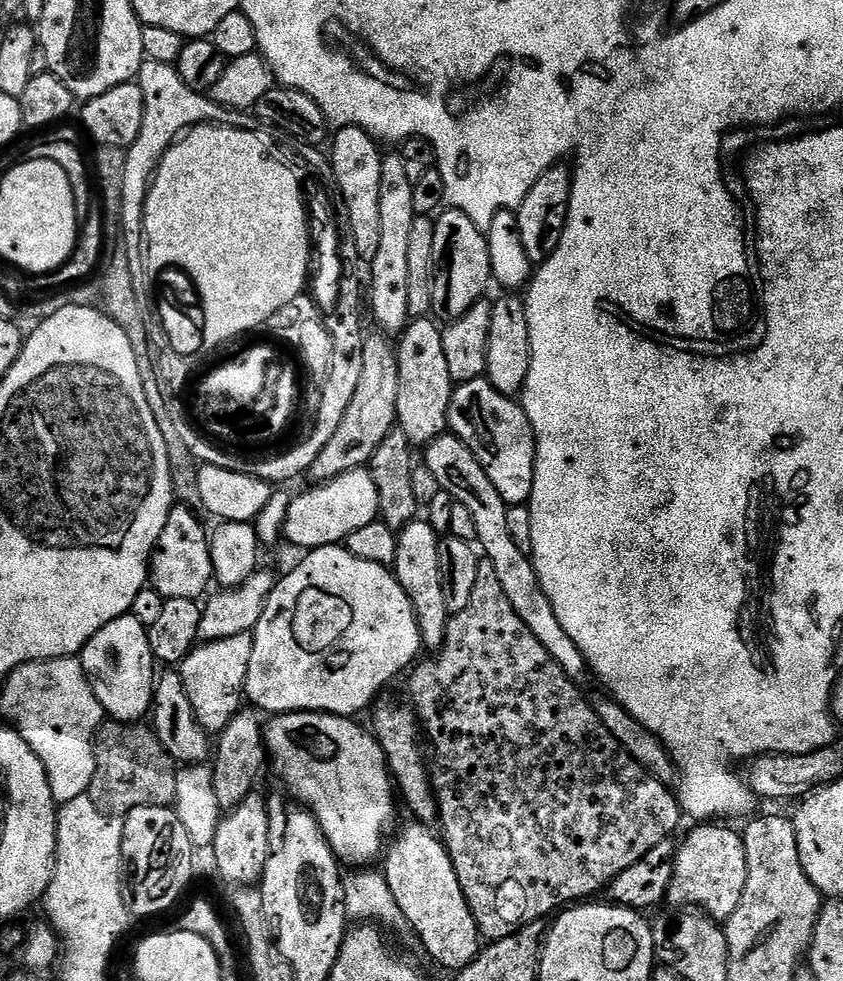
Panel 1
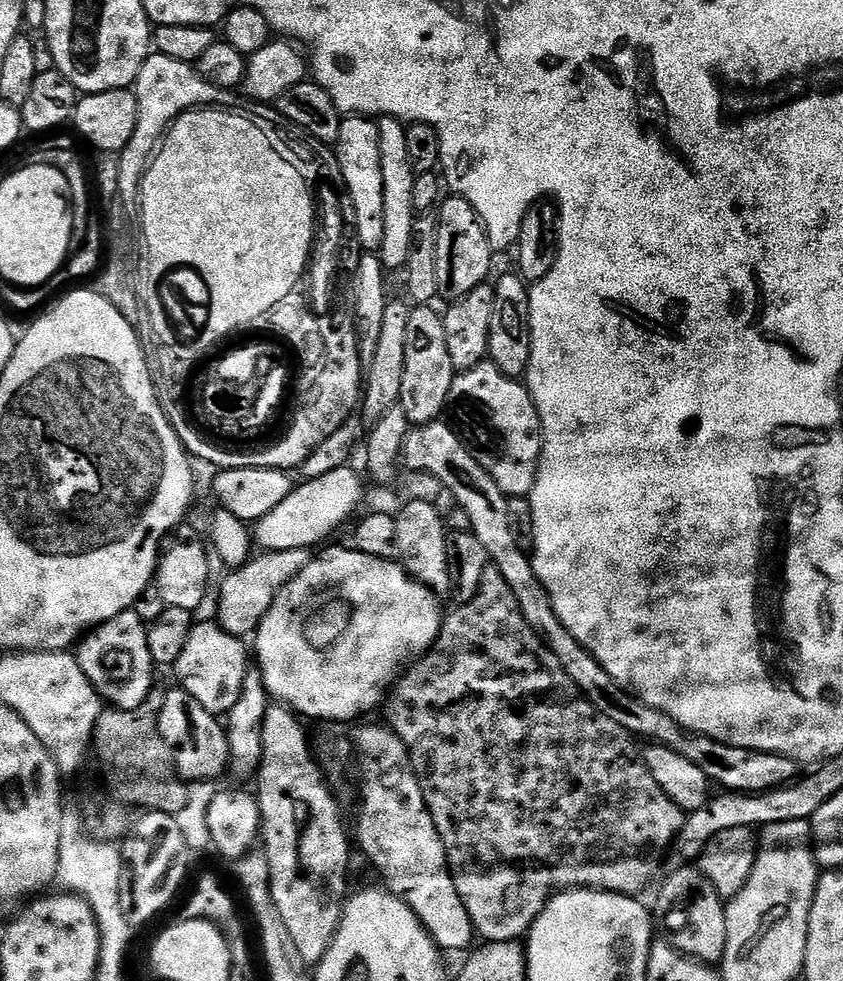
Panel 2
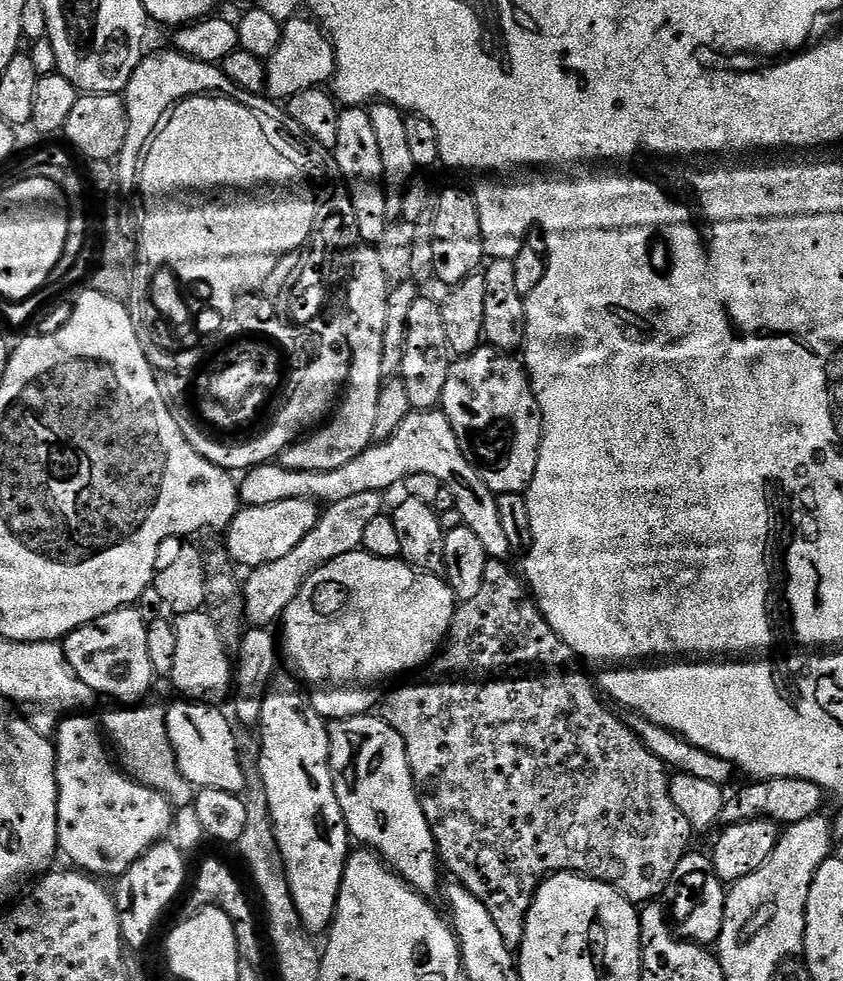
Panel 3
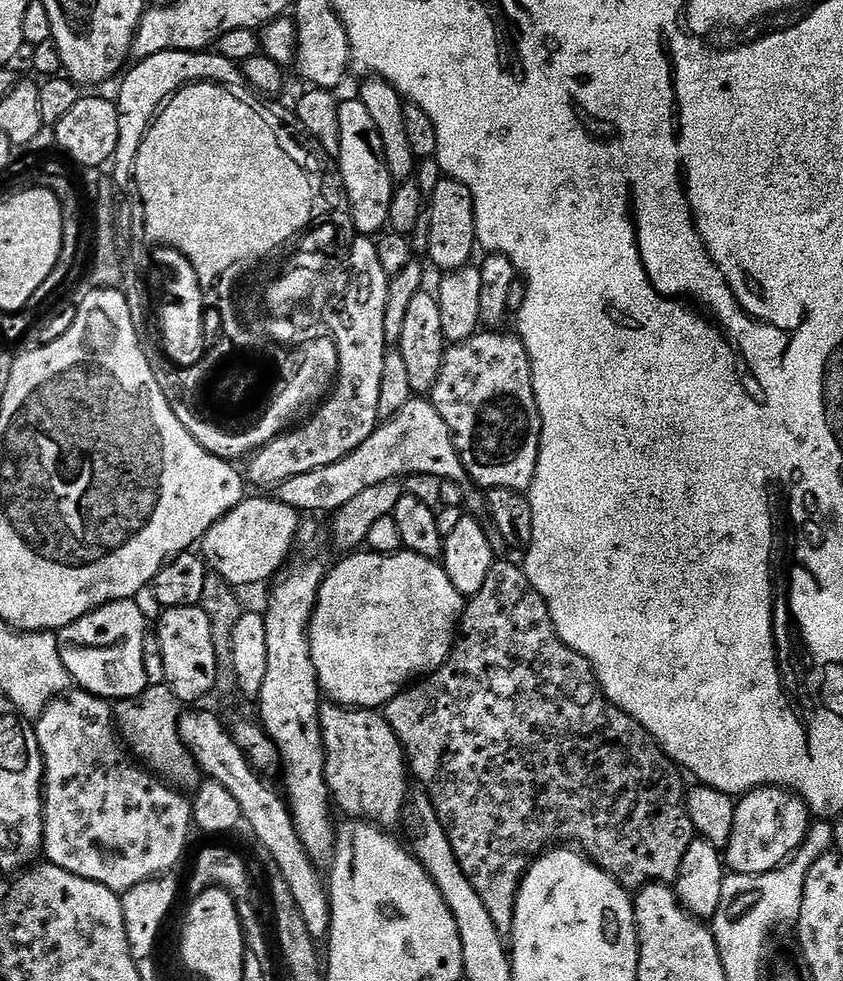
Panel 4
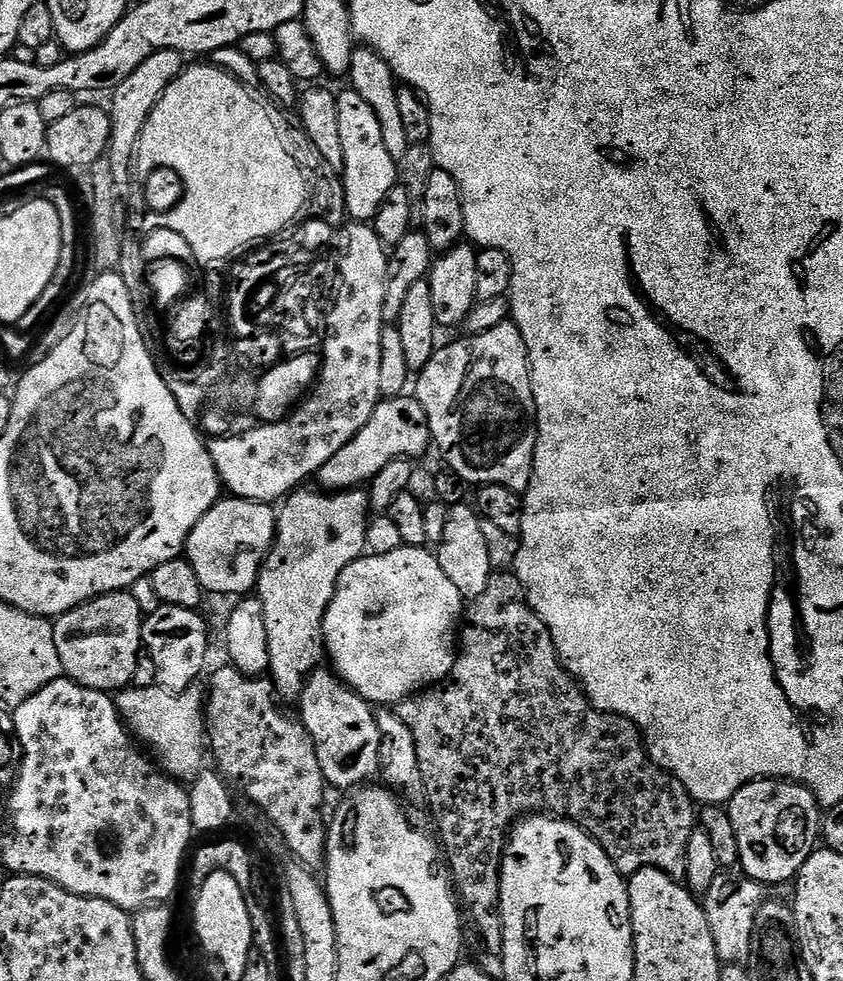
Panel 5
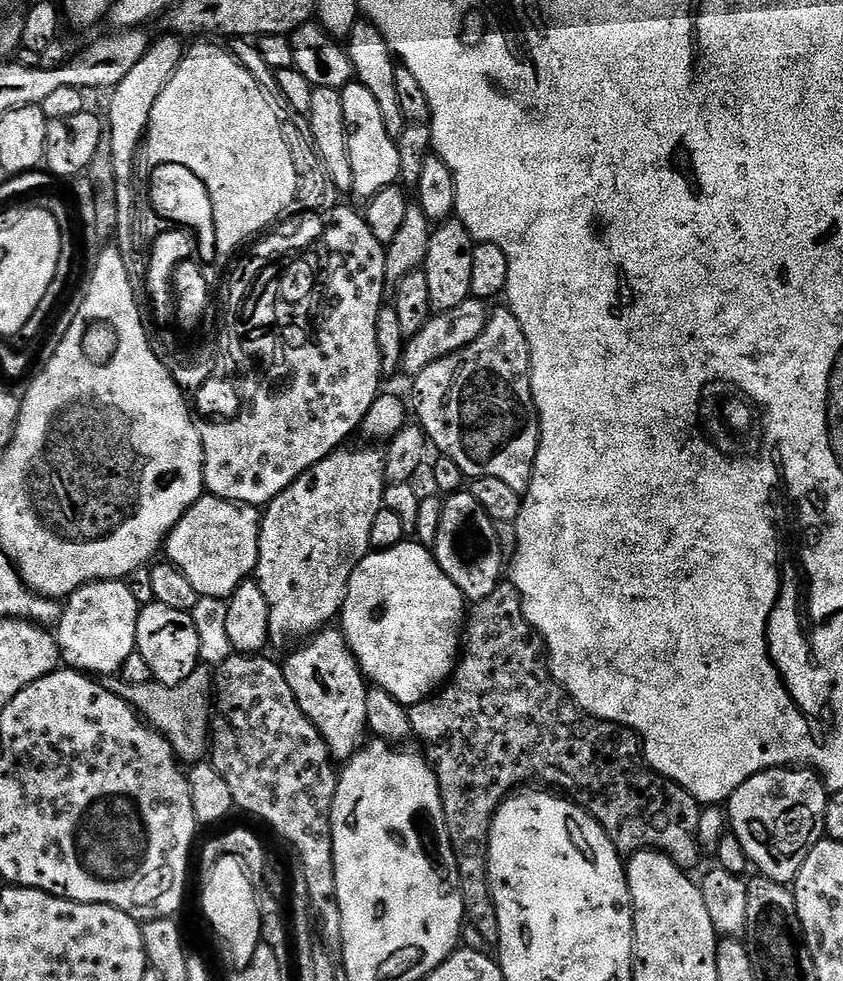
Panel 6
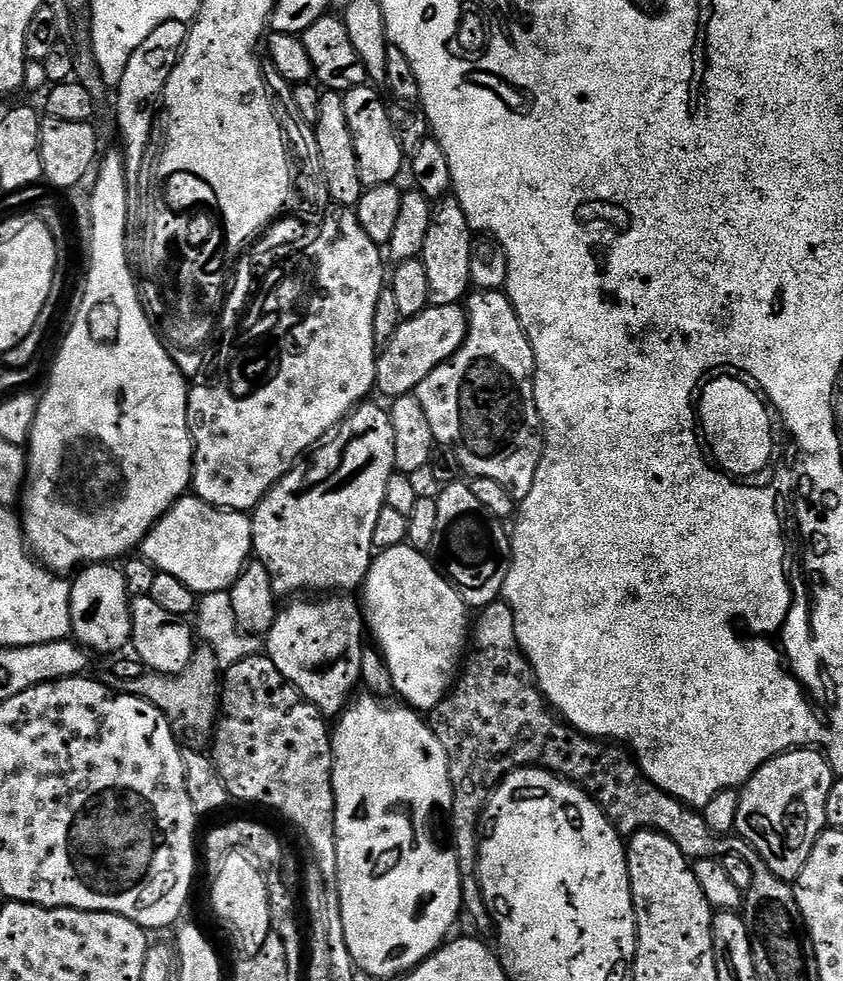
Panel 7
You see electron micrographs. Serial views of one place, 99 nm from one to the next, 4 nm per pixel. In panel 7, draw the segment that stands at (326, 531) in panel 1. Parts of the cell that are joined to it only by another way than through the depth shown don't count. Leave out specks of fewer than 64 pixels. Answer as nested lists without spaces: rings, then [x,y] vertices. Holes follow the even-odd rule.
[[[185,494],[149,530],[142,545],[142,556],[157,572],[174,574],[192,592],[229,591],[254,556],[252,517],[246,512],[215,508],[195,494]]]

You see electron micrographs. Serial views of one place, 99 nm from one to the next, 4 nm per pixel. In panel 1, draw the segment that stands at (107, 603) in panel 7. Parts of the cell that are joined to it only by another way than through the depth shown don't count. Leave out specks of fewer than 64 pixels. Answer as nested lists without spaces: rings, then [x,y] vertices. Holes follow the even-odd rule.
[[[130,614],[119,616],[114,622],[102,626],[79,653],[78,659],[98,702],[104,707],[105,717],[130,724],[143,721],[149,715],[158,668],[152,658],[148,629],[138,622],[138,618]]]

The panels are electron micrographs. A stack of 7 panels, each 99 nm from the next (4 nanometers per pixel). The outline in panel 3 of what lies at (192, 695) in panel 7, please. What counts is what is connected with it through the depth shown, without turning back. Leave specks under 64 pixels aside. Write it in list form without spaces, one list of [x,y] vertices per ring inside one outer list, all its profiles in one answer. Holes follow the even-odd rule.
[[[148,703],[113,707],[116,708],[113,712],[102,716],[103,731],[114,749],[119,767],[130,779],[137,780],[150,790],[161,792],[172,803],[173,809],[191,808],[198,790],[185,778],[182,770],[178,770],[174,746],[170,746],[170,734],[166,730],[167,707],[163,703],[161,705]]]

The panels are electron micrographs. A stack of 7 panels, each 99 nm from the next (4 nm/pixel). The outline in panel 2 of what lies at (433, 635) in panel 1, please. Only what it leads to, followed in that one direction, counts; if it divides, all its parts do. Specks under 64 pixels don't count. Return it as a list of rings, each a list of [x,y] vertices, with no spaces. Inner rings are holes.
[[[413,500],[404,502],[400,512],[395,513],[395,559],[411,580],[426,586],[434,593],[448,594],[452,590],[450,566],[446,558],[450,532],[449,529],[444,529],[444,520],[440,517],[438,509],[436,504],[430,502],[414,502]]]

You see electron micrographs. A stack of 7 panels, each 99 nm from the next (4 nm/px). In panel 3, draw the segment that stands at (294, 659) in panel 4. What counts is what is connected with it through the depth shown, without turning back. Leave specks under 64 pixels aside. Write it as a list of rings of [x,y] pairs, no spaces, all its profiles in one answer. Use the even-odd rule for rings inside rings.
[[[277,675],[262,702],[258,735],[263,785],[294,906],[307,933],[324,934],[336,917],[338,894],[350,855],[350,837],[342,806],[338,806],[338,794],[334,794],[329,721],[313,708],[307,695],[299,692],[301,681],[289,676]]]

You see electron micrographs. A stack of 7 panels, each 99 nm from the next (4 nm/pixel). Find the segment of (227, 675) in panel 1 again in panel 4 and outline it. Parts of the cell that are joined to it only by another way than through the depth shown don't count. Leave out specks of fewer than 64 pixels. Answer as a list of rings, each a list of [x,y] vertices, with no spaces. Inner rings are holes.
[[[200,606],[194,608],[165,608],[155,625],[154,634],[162,646],[162,663],[166,666],[164,683],[185,705],[213,695],[216,686],[214,643],[211,638],[211,618]]]

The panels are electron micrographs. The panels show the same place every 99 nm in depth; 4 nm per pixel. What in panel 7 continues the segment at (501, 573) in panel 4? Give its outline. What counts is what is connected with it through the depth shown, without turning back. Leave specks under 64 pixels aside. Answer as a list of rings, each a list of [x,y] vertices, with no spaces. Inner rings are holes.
[[[497,602],[495,604],[488,604],[479,613],[480,616],[475,617],[474,631],[470,636],[470,647],[466,652],[466,659],[462,664],[462,671],[447,698],[445,698],[438,707],[432,709],[430,713],[430,727],[436,732],[438,742],[442,742],[442,750],[446,750],[446,758],[450,762],[450,778],[452,779],[452,810],[450,813],[450,839],[453,848],[456,849],[456,857],[460,863],[460,887],[463,890],[463,902],[465,913],[469,914],[471,920],[474,922],[477,932],[481,937],[491,937],[495,931],[495,924],[492,921],[492,914],[485,904],[484,893],[480,891],[480,881],[478,879],[478,861],[480,858],[480,849],[478,847],[478,829],[482,824],[482,817],[484,815],[484,807],[488,804],[488,799],[491,798],[492,792],[498,787],[503,780],[509,776],[510,773],[516,771],[517,768],[546,768],[550,772],[556,773],[557,776],[577,784],[579,788],[584,789],[597,804],[603,808],[604,812],[608,815],[608,821],[616,828],[621,837],[631,838],[636,832],[661,832],[663,836],[669,836],[670,839],[676,843],[682,850],[682,854],[688,857],[689,861],[695,862],[698,860],[716,860],[716,840],[718,840],[717,833],[710,830],[710,826],[706,826],[703,815],[697,809],[686,806],[683,800],[676,799],[675,795],[670,792],[663,792],[657,784],[653,782],[649,776],[644,774],[640,769],[640,765],[636,763],[635,759],[619,743],[605,742],[600,738],[593,738],[584,736],[582,733],[577,732],[571,724],[565,722],[553,709],[550,707],[544,695],[541,694],[539,686],[536,685],[536,675],[532,673],[532,667],[529,666],[527,658],[524,656],[524,651],[520,649],[520,643],[516,637],[516,616],[512,613],[512,607],[507,602]]]

